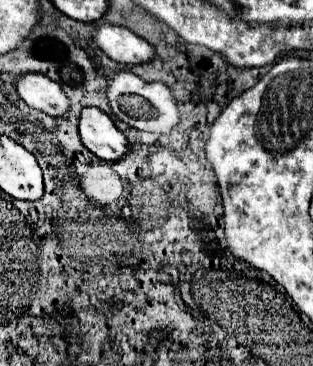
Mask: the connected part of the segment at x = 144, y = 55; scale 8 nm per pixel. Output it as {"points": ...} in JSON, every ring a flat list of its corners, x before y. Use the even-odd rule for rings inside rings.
{"points":[[101,24,93,32,93,40,115,62,145,64,155,58,155,48,147,40,135,36,129,28,123,26]]}

